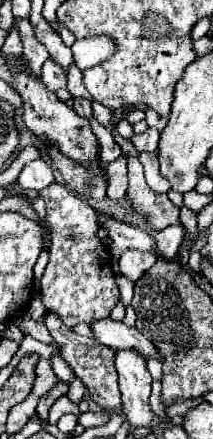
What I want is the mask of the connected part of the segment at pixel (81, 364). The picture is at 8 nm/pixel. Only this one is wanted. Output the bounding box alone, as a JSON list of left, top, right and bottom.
[43,312,121,410]

